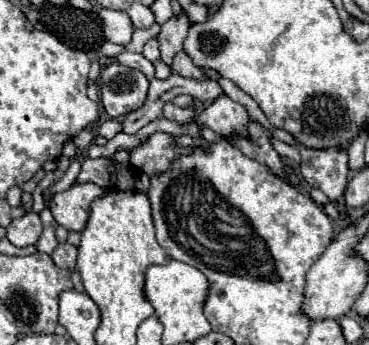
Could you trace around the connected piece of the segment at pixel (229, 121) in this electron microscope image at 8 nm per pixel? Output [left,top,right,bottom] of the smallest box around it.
[194,95,250,137]

